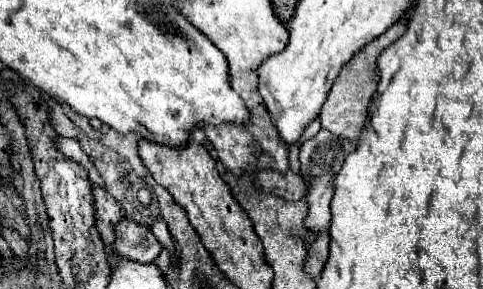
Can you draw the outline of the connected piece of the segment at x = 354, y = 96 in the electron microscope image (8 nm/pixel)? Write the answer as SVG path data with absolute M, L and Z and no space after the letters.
M406 19L398 21L396 25L392 25L386 33L382 33L382 37L376 37L374 41L370 41L370 45L364 45L338 73L328 97L326 97L326 103L322 105L322 111L320 111L320 123L324 129L336 133L338 137L342 139L350 139L350 141L358 141L360 137L360 131L366 123L366 117L368 117L368 103L374 95L374 89L378 85L378 65L376 65L376 59L378 55L388 47L392 45L398 37L402 37L406 33Z

